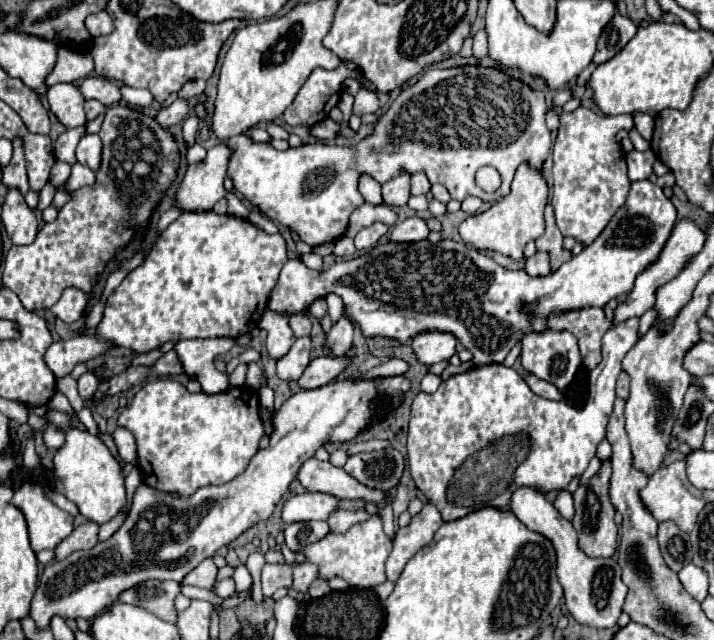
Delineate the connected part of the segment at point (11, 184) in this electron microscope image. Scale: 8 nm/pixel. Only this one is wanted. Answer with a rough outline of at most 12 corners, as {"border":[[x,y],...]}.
{"border":[[21,136],[13,138],[13,158],[3,168],[3,184],[29,190],[25,148]]}

